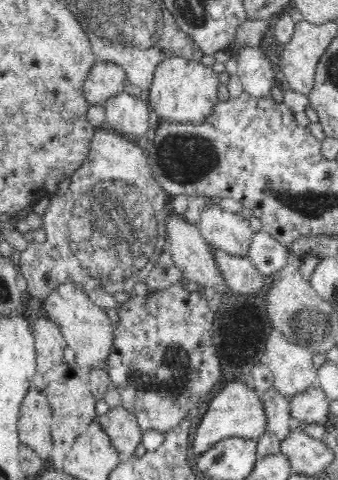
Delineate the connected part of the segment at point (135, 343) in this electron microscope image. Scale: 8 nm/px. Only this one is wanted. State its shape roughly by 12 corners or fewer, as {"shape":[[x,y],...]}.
{"shape":[[179,282],[117,310],[111,387],[166,434],[220,380],[205,295]]}

